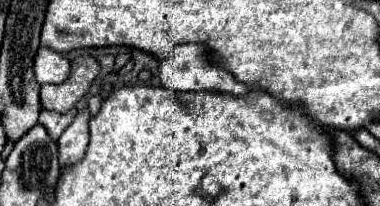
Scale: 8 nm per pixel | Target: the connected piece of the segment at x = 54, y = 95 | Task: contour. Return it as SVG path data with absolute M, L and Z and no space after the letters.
M93 56L75 58L71 62L71 74L67 82L41 86L41 108L67 114L81 100L97 74L99 64Z

